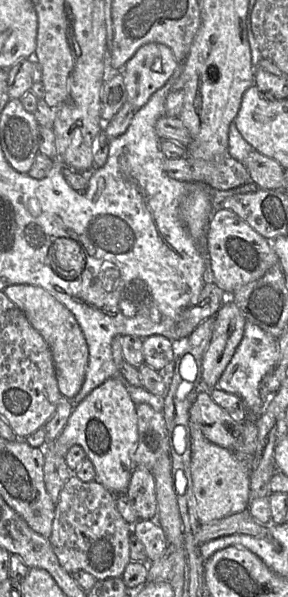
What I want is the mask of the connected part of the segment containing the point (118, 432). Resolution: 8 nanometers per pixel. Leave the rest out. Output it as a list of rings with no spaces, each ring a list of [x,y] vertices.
[[[109,378],[100,386],[89,393],[79,404],[75,405],[68,423],[55,440],[55,452],[63,457],[74,444],[80,445],[85,451],[87,457],[92,461],[96,479],[107,490],[115,494],[126,494],[129,482],[134,470],[132,455],[138,443],[138,417],[136,404],[132,400],[127,388],[121,380]]]

